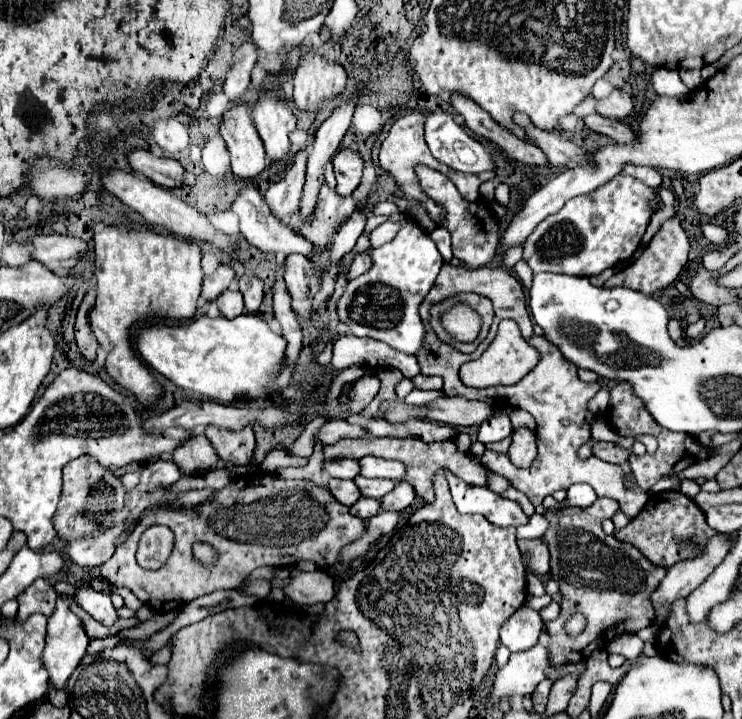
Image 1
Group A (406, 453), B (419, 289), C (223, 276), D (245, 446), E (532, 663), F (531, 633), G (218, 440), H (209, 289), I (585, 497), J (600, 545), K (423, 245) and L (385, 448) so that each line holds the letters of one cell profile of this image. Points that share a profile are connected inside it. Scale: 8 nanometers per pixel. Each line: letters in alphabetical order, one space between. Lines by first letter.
A L
B K
C H
D G
E
F
I
J

